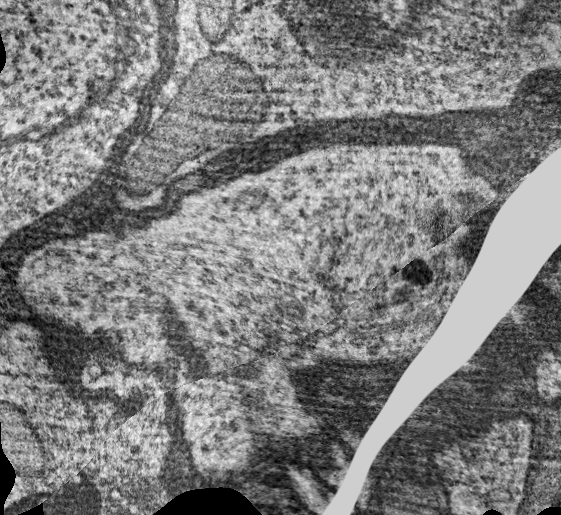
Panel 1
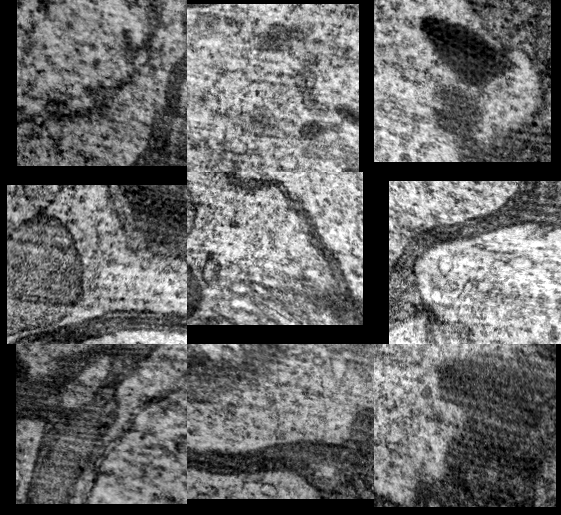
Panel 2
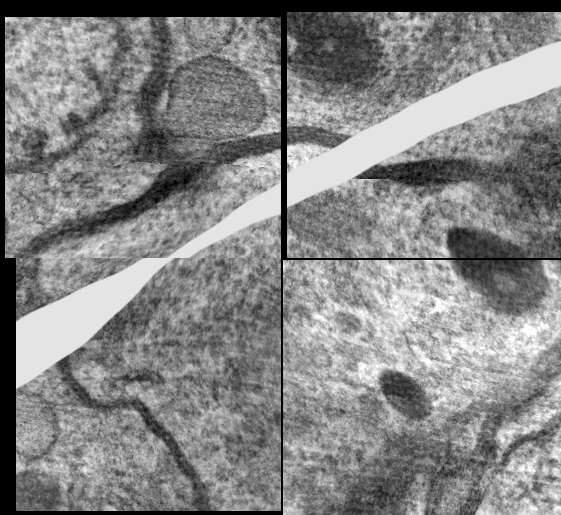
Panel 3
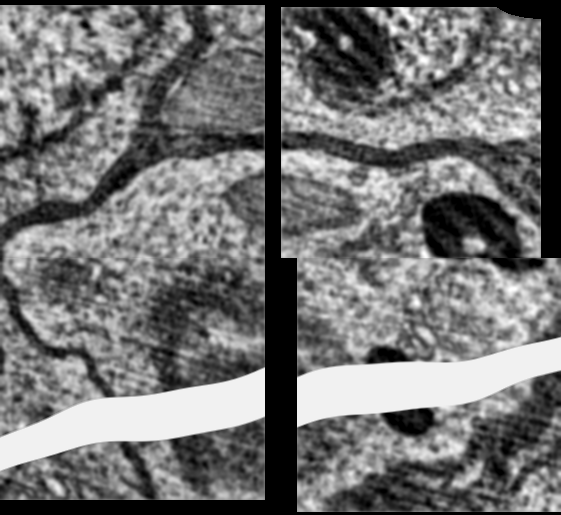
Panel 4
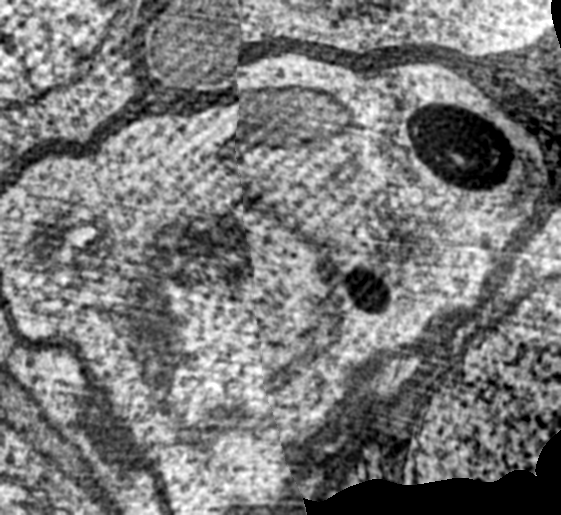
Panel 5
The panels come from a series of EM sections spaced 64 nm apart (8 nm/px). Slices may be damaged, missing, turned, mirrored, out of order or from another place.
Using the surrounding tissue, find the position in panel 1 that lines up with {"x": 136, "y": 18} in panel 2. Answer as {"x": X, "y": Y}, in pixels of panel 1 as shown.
{"x": 122, "y": 32}

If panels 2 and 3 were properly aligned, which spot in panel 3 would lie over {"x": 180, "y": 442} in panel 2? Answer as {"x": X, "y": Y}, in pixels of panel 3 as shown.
{"x": 537, "y": 482}

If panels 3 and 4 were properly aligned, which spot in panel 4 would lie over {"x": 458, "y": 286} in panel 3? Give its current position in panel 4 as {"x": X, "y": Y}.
{"x": 428, "y": 257}

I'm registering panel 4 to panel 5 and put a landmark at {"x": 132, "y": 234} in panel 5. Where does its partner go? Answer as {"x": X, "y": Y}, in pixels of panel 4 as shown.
{"x": 128, "y": 264}

